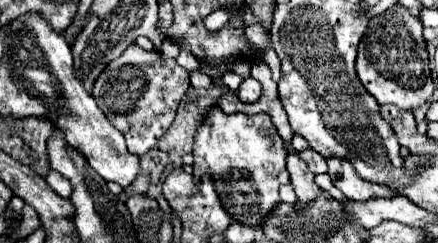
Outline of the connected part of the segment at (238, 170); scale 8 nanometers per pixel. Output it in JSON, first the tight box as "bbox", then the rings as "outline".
{"bbox":[193,108,289,222],"outline":[[[219,108],[205,110],[197,126],[193,158],[193,176],[197,176],[197,180],[201,176],[213,176],[223,208],[239,222],[261,222],[279,202],[279,186],[289,182],[285,166],[287,152],[267,114],[245,116],[241,112],[225,114]]]}

